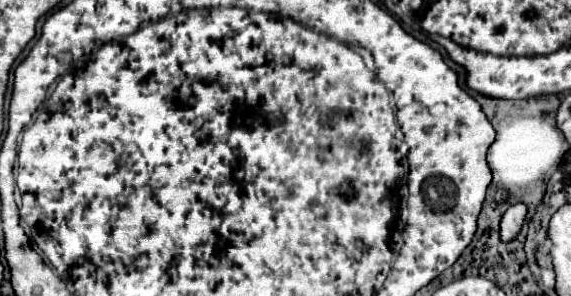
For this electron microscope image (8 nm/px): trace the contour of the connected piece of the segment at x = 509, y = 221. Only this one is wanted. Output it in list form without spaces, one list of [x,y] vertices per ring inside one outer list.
[[[517,202],[513,204],[501,218],[501,240],[503,242],[509,242],[517,236],[517,232],[521,230],[523,226],[523,220],[525,220],[525,214],[527,214],[527,206],[523,202]]]

